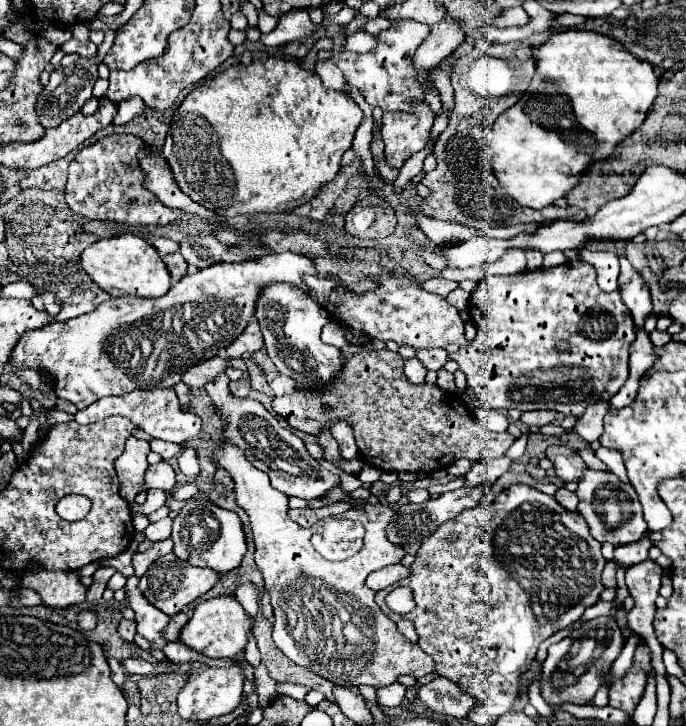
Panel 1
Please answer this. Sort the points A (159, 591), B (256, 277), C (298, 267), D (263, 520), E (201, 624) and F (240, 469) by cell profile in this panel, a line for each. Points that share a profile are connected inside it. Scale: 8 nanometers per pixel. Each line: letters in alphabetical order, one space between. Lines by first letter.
A
B C
D F
E

